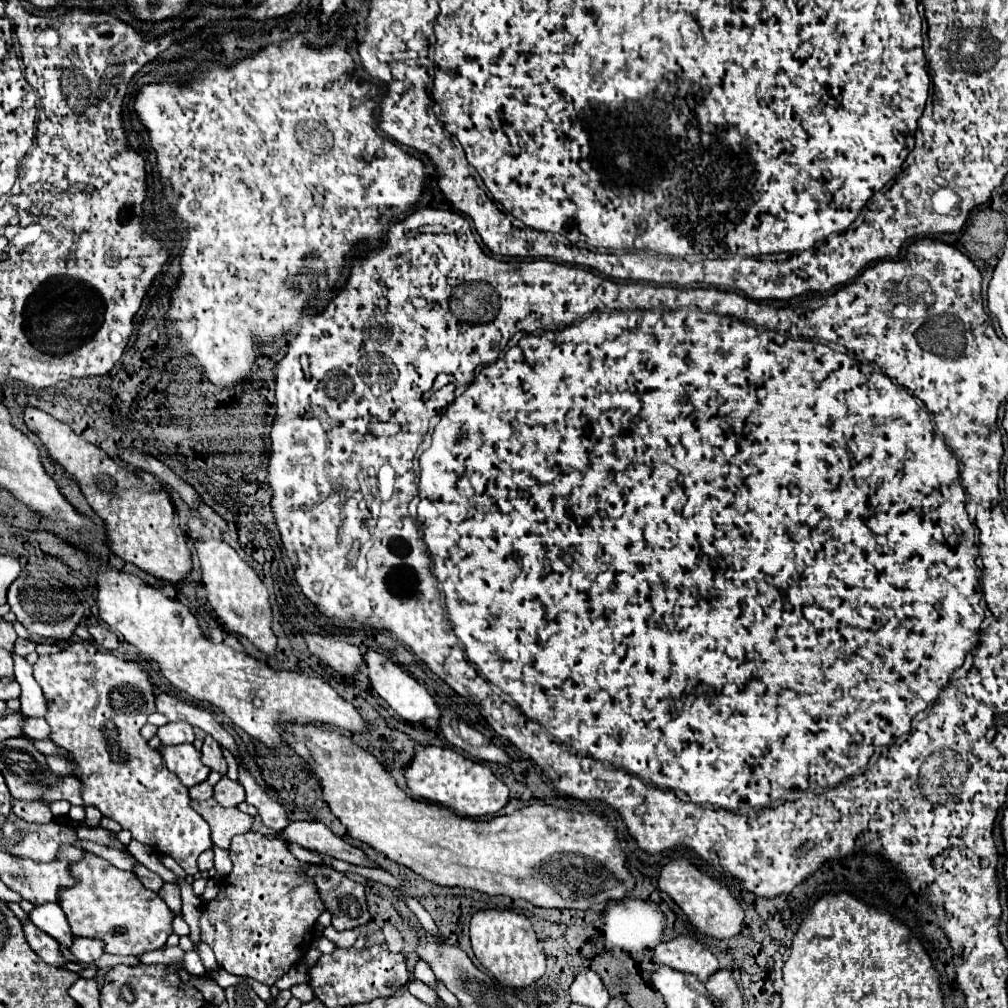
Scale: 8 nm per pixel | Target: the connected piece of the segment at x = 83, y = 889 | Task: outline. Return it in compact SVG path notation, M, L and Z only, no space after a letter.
M85 851L79 861L71 863L69 873L77 883L73 887L61 887L57 897L75 937L101 939L105 941L107 953L133 957L141 957L165 945L175 915L155 891L149 891L137 879L135 873L121 871L91 851Z

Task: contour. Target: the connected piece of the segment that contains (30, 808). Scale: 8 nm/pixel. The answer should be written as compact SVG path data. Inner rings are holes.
M13 803L13 811L17 817L21 817L27 823L51 823L53 813L45 803Z

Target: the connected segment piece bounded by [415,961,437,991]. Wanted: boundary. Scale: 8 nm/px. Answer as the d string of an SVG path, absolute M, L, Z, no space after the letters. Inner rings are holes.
M417 961L417 965L415 965L415 977L417 977L417 979L421 979L423 983L427 983L433 991L437 991L435 975L433 975L433 971L429 969L429 965L427 965L425 961Z

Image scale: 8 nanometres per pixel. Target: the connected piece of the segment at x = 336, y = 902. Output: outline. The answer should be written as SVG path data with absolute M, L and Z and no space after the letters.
M305 865L303 871L315 881L321 901L333 915L331 925L337 931L355 929L371 919L365 901L365 887L361 883L351 881L329 865Z

